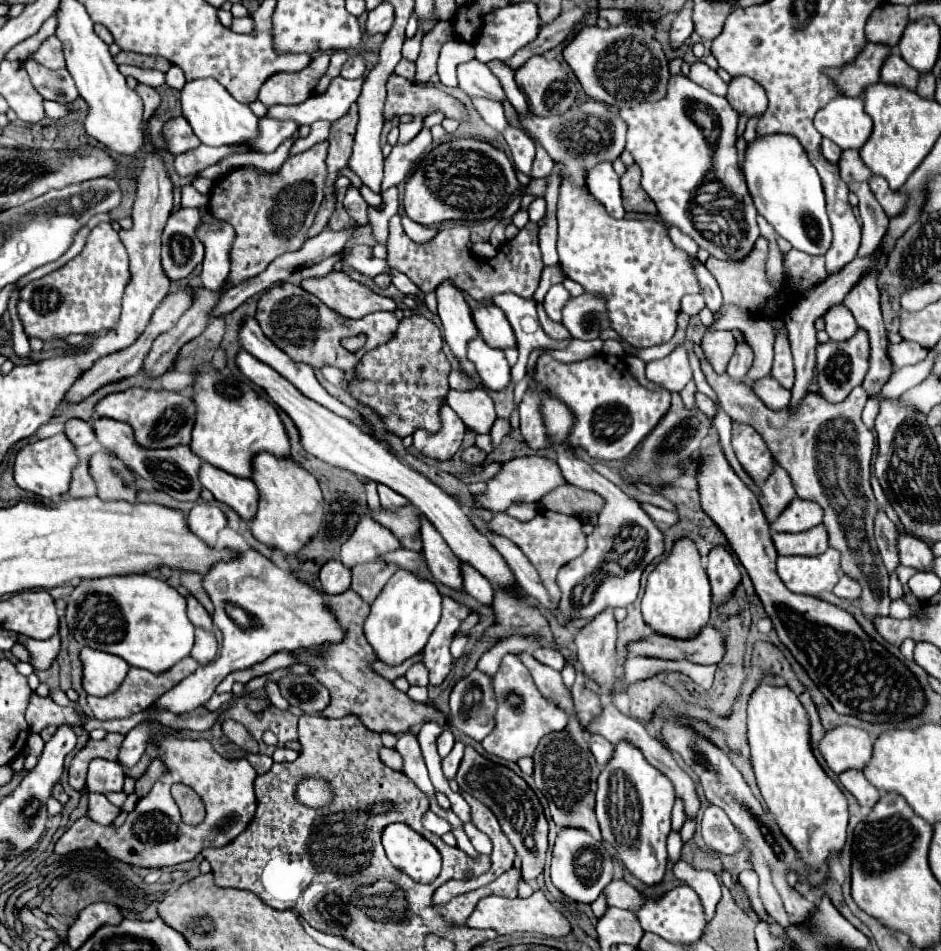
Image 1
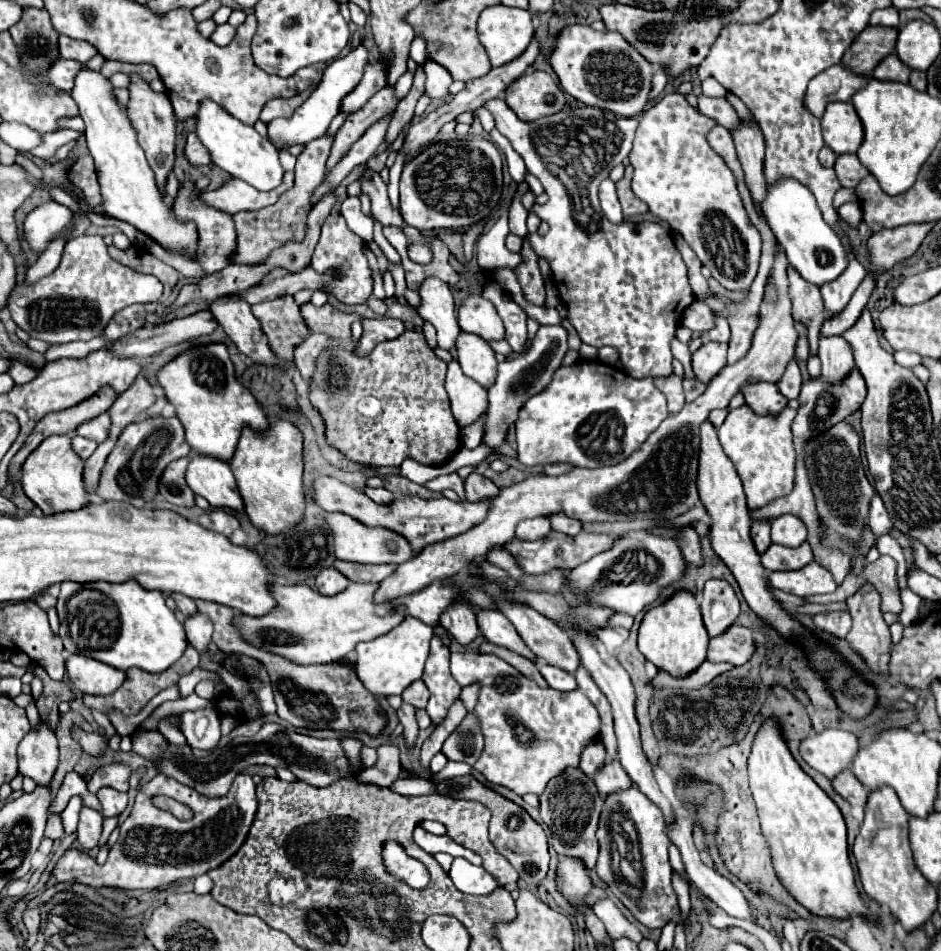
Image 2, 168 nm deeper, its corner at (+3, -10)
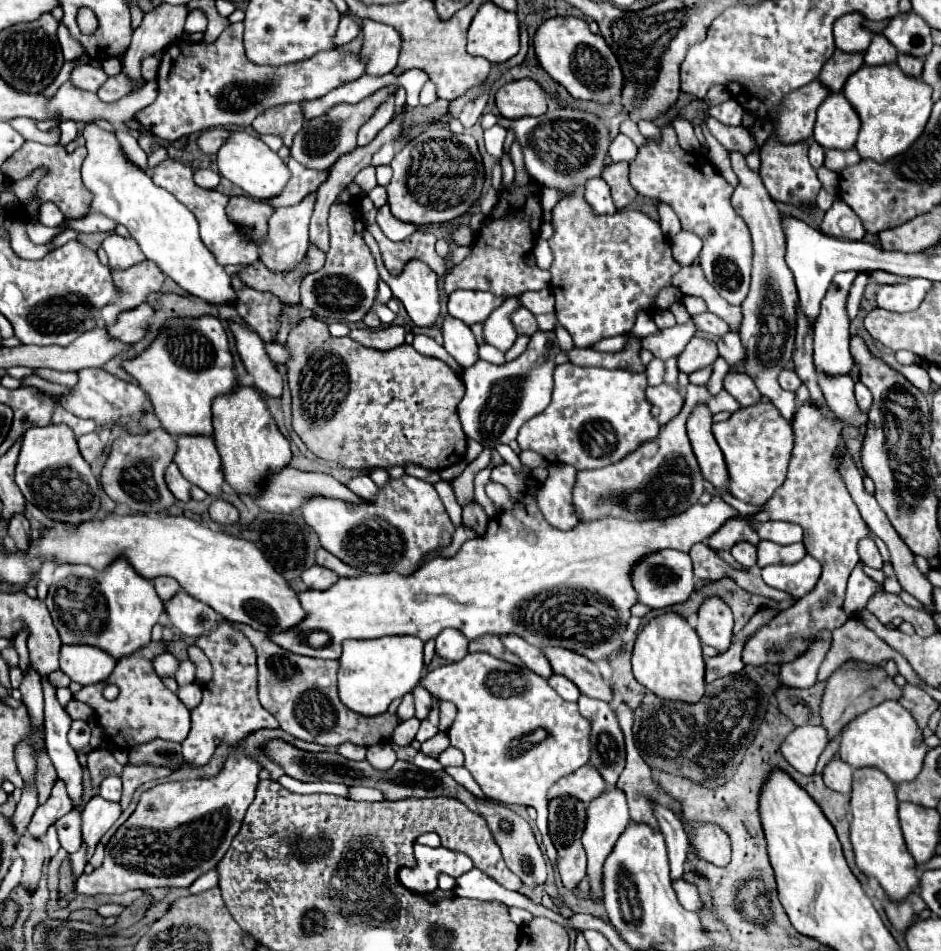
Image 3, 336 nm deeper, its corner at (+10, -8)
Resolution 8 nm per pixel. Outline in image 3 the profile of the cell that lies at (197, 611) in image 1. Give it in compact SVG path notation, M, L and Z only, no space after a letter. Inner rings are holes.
M158 576L152 580L154 582L154 588L158 592L158 596L166 602L170 600L170 596L174 596L174 592L178 592L180 584L174 580L174 578L168 578L168 576Z

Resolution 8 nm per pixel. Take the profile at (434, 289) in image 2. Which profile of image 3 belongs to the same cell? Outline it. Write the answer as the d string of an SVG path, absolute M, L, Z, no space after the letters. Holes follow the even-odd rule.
M366 229L364 230L364 239L375 258L380 278L390 286L394 298L398 298L404 304L412 322L416 326L434 326L436 318L440 316L440 302L438 302L438 276L432 272L432 268L420 260L410 260L410 262L406 262L406 266L402 268L402 272L398 276L392 276L382 262L376 241Z

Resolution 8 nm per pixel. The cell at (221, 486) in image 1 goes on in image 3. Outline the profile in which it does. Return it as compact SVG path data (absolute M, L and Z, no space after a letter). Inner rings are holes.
M178 436L174 462L188 482L218 496L224 488L224 474L216 444L210 436Z

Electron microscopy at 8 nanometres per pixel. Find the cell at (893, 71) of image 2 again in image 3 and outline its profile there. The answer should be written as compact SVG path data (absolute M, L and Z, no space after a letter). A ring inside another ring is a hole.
M876 34L870 42L870 48L864 54L864 62L870 66L892 64L896 62L896 56L898 56L898 50L882 34Z

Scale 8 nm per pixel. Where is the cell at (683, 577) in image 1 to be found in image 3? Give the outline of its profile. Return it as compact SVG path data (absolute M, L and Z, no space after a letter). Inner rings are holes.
M662 614L650 620L638 634L632 652L634 678L662 700L696 704L704 696L704 658L698 634L678 614Z

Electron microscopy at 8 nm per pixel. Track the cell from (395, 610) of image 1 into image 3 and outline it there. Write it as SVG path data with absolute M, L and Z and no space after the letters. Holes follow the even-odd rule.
M388 636L376 640L348 640L340 656L338 696L340 700L362 716L384 714L392 700L402 698L418 686L424 674L422 640L416 636Z

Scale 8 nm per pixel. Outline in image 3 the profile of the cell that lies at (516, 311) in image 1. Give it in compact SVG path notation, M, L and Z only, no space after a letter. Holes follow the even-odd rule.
M508 298L500 308L496 308L488 320L484 322L484 342L506 352L510 350L510 346L514 344L516 340L516 334L514 334L514 326L510 324L510 312L514 312L516 308L520 308L520 300L516 298Z

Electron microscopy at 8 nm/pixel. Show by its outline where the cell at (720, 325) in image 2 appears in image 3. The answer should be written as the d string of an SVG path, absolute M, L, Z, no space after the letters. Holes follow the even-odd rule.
M728 332L726 336L722 336L722 344L718 344L718 352L730 364L730 368L746 364L746 358L748 358L748 352L738 332Z

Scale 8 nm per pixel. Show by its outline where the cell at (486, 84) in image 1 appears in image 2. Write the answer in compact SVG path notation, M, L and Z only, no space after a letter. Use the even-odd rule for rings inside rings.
M501 98L487 100L483 104L493 118L495 128L509 138L515 152L519 152L525 160L525 166L533 176L537 176L549 196L549 202L539 206L535 204L531 210L541 216L549 224L549 232L545 236L527 234L533 250L539 256L545 256L553 270L553 282L559 290L561 300L567 304L569 314L567 320L575 326L581 340L589 346L613 346L619 350L619 358L623 370L633 378L655 378L671 374L671 340L675 338L675 330L683 316L683 310L695 302L695 294L689 284L687 266L677 252L671 234L667 228L663 230L657 222L633 222L623 220L621 224L611 224L599 206L597 186L609 178L609 172L627 158L631 152L637 120L623 118L601 108L575 108L561 110L553 116L539 118L537 122L523 122Z

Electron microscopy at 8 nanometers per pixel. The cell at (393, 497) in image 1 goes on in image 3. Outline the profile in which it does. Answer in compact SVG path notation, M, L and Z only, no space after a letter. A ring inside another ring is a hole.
M360 474L356 478L352 478L348 484L346 484L358 498L362 498L364 502L370 502L374 500L374 496L378 494L378 486L370 480L370 476L366 474Z

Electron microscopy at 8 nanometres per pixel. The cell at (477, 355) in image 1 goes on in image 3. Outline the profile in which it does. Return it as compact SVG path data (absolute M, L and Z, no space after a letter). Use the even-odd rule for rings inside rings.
M446 314L442 320L442 336L444 336L446 352L462 368L468 368L470 364L474 364L478 360L478 342L476 342L472 330L462 320Z

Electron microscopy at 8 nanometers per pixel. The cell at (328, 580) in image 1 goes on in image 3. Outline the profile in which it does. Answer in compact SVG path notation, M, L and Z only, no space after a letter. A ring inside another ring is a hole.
M314 564L312 568L308 568L302 574L302 580L304 580L304 584L310 590L328 590L338 580L338 574L336 572L330 572L328 568L322 568L322 566L316 566Z

